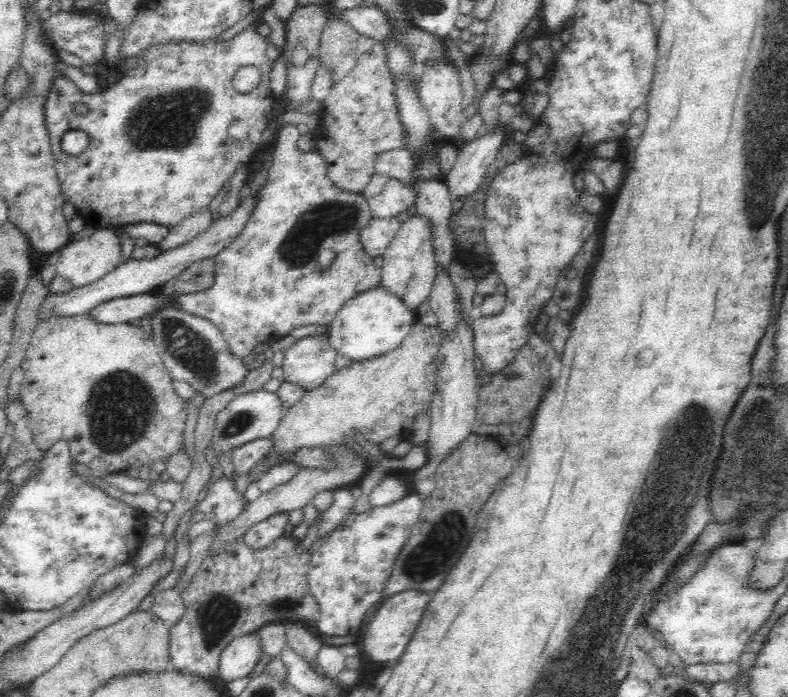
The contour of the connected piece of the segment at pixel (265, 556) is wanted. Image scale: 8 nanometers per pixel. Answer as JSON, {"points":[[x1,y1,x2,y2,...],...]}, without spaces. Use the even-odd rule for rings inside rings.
{"points":[[282,534,270,546,259,551,252,551,244,543,244,539,238,539,221,553,220,556,206,558,202,562,188,588,181,593,186,612,182,619,170,627,169,662,174,671,196,675,208,681,218,680,220,652,232,639,256,632,268,623,315,623,319,612,319,604,310,592,307,581,313,552,308,548,301,548,299,539]]}

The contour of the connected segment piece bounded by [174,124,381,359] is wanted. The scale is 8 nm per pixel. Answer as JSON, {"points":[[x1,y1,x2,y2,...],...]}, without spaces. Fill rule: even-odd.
{"points":[[284,125,276,130,276,134,267,182,259,192,246,227,213,257,213,283,208,289,187,296,176,294,174,300,180,310,215,324,230,352,241,359,255,354,254,347,258,343,268,344,299,326,330,326,348,300,381,284,381,271,360,240,362,228,373,219,365,196,338,188,328,178,326,159,316,150,300,151,297,142,301,134,296,125]]}

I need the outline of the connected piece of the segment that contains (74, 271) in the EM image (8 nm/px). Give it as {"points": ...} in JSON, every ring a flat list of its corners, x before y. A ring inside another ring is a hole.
{"points":[[97,228,91,236,70,240,59,249,60,256,55,263,56,274,68,280,74,288,80,288,112,272,122,262,120,238,114,230,115,228]]}

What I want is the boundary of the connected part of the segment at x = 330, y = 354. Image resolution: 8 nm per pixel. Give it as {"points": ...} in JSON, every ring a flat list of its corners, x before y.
{"points":[[329,333,296,339,284,354,285,380,306,390,318,388,335,373,337,350,330,344]]}

